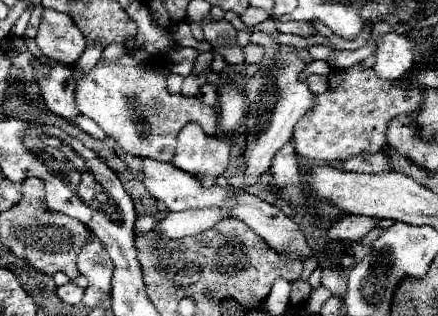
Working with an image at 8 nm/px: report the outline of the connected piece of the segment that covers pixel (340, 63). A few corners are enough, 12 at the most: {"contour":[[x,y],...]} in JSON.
{"contour":[[368,40],[357,50],[333,51],[331,69],[346,69],[375,51],[377,41]]}

